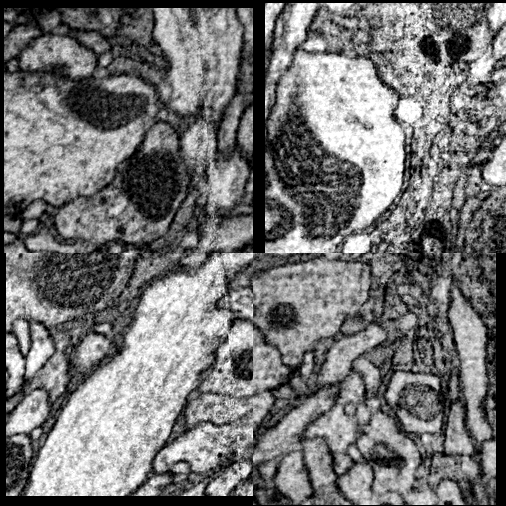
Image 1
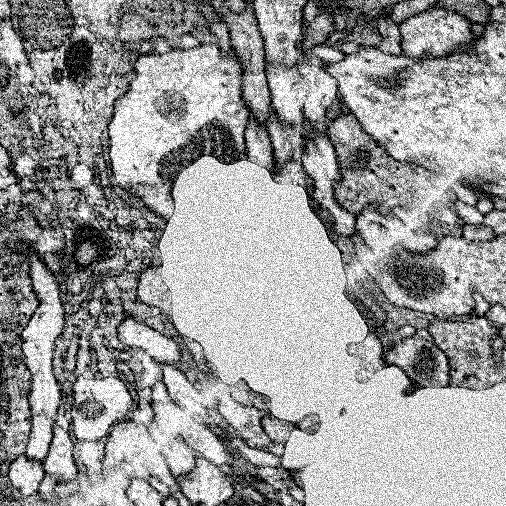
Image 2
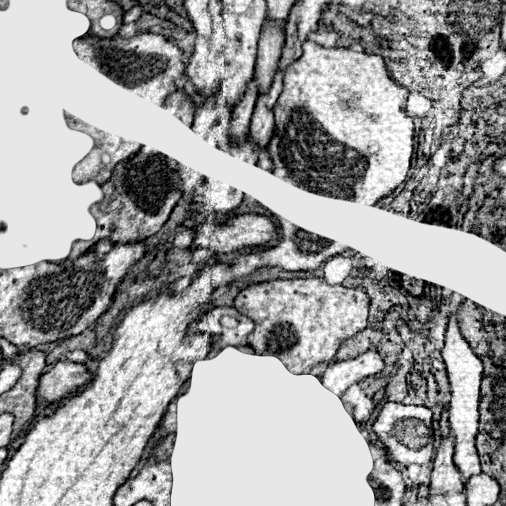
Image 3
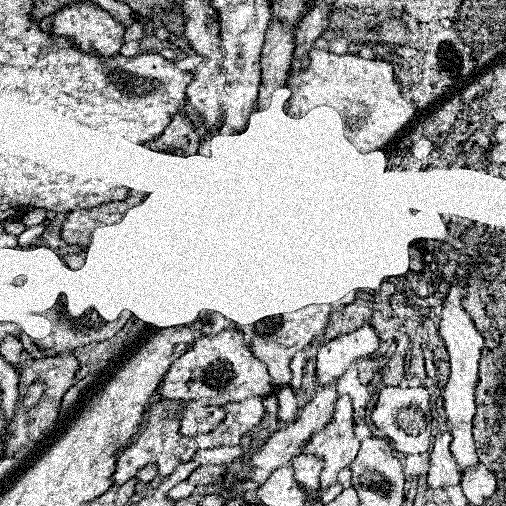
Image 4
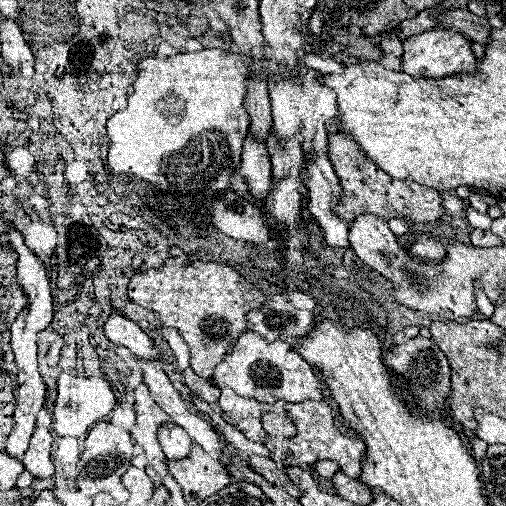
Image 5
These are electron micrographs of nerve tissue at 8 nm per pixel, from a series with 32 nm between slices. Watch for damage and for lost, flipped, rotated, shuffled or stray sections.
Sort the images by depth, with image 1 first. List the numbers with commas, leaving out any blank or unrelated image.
1, 3, 4, 2, 5

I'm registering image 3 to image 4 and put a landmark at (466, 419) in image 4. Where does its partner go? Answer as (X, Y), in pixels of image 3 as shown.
(469, 433)

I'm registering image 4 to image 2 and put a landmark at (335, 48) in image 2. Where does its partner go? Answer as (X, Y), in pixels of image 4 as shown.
(187, 56)

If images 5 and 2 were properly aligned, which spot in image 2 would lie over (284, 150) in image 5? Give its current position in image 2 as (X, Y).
(286, 140)

